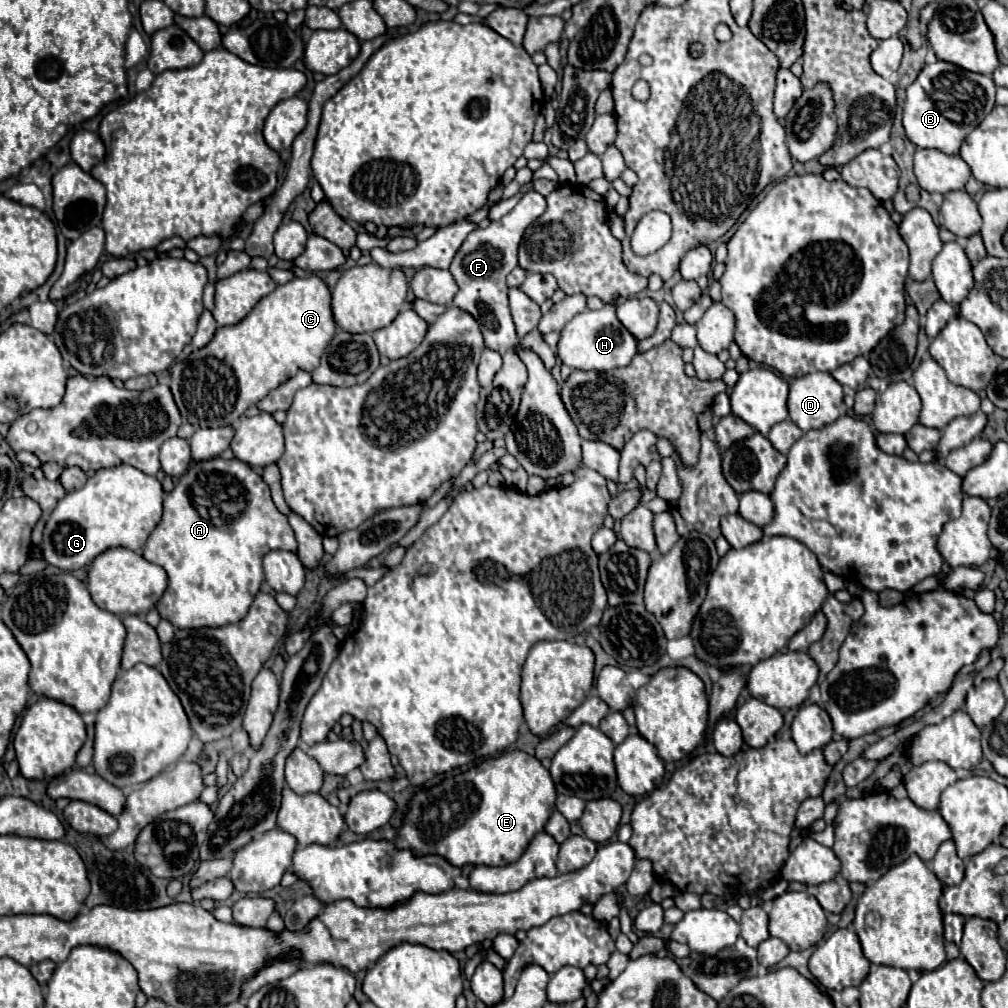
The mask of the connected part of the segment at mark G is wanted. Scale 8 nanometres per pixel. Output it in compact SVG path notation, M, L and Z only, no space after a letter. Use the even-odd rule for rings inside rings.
M130 465L96 471L78 491L68 493L44 529L44 559L64 571L82 569L110 547L140 551L162 519L162 483Z

